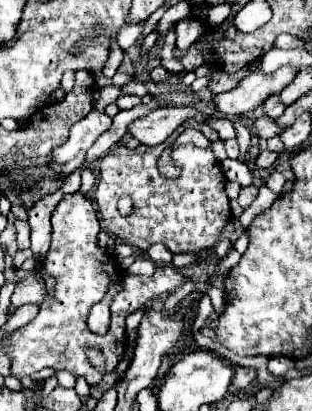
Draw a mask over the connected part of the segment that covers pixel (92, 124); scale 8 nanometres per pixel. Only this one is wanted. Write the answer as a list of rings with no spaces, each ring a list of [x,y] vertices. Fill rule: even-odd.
[[[93,109],[83,121],[77,121],[71,127],[71,135],[65,145],[57,147],[51,155],[51,167],[57,175],[67,177],[71,175],[85,159],[87,149],[95,143],[95,139],[111,127],[111,117],[105,111]]]

